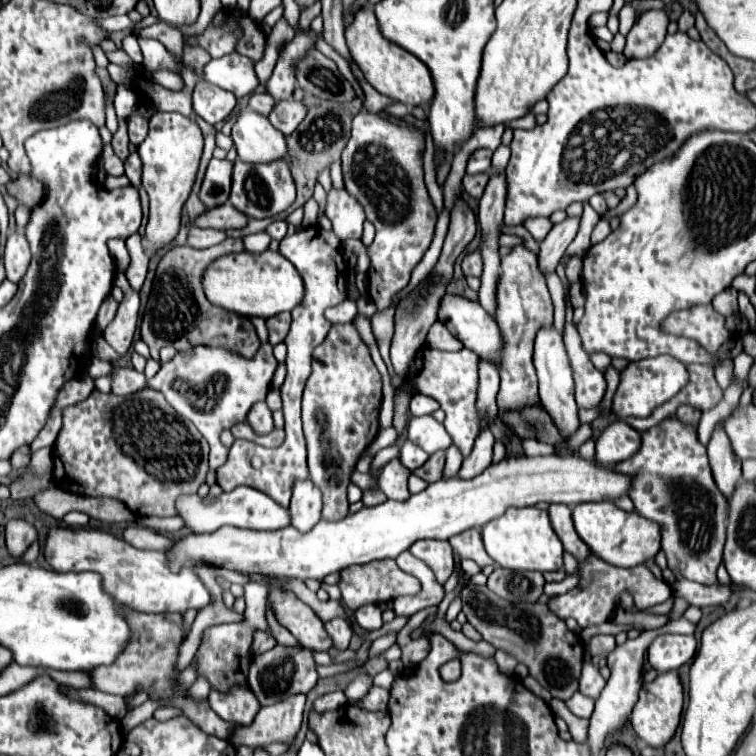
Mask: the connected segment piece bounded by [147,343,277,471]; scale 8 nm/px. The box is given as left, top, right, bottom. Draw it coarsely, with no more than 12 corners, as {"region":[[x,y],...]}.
{"region":[[197,345],[163,363],[159,389],[211,447],[265,401],[277,361]]}

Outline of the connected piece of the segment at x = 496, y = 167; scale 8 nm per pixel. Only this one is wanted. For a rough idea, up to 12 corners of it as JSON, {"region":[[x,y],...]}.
{"region":[[501,144],[494,152],[491,173],[502,172],[510,159],[509,146]]}

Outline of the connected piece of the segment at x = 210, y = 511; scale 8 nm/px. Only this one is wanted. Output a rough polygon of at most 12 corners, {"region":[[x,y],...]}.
{"region":[[265,493],[181,495],[177,515],[193,533],[223,525],[275,531],[291,521]]}

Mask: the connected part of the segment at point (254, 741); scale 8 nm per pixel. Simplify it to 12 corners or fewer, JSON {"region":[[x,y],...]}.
{"region":[[307,695],[263,707],[231,733],[235,747],[289,743],[301,727]]}

